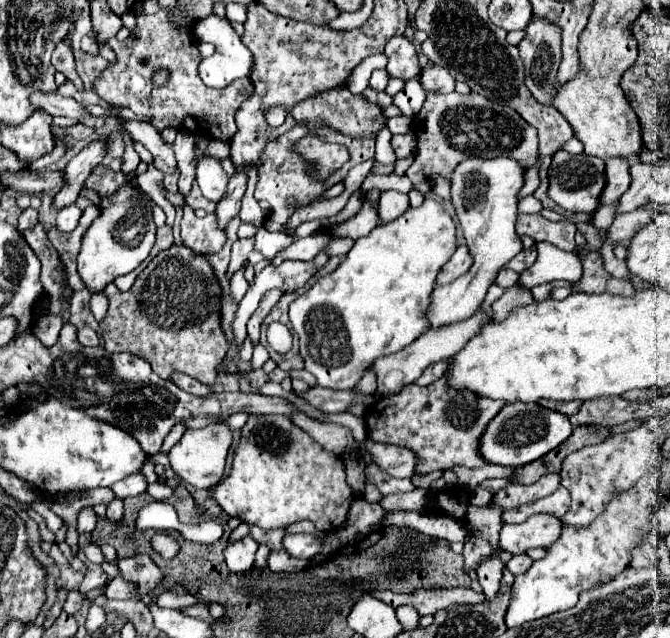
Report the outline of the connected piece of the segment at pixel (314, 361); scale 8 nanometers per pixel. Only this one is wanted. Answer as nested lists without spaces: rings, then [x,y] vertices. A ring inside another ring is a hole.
[[[426,199],[420,207],[410,207],[398,219],[376,225],[370,235],[360,237],[336,271],[320,277],[306,293],[290,303],[290,323],[300,339],[300,355],[306,363],[306,371],[316,377],[320,387],[352,389],[378,357],[400,351],[430,327],[430,295],[438,271],[454,255],[454,231],[454,221],[442,205]]]

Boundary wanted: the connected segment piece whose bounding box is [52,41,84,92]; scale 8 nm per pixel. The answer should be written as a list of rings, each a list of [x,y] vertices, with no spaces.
[[[62,41],[56,51],[52,53],[52,65],[56,67],[56,71],[64,73],[68,80],[72,81],[79,92],[84,90],[83,83],[74,69],[74,53],[72,53],[72,47],[68,41]]]

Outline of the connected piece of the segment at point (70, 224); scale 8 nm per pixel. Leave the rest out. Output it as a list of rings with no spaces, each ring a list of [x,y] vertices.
[[[68,205],[64,209],[58,211],[58,221],[56,221],[56,227],[62,229],[62,231],[70,231],[78,225],[78,219],[80,219],[82,211],[76,207],[76,205]]]

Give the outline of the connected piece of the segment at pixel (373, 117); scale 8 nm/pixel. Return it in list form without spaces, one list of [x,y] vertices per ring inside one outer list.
[[[334,87],[330,91],[316,95],[316,97],[307,98],[298,103],[290,113],[296,122],[306,123],[311,130],[324,125],[334,127],[336,131],[342,131],[342,133],[354,135],[354,137],[378,133],[384,127],[380,109],[374,103],[370,103],[364,95],[354,95],[346,87]]]

